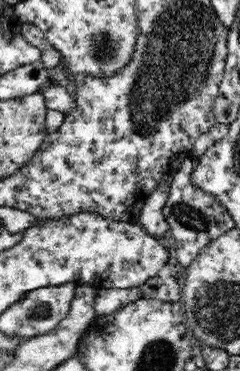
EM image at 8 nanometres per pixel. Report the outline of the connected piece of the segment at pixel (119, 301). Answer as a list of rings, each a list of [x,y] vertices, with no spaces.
[[[141,286],[124,289],[100,289],[96,290],[96,296],[92,307],[95,317],[105,317],[119,311],[124,305],[143,297]]]

